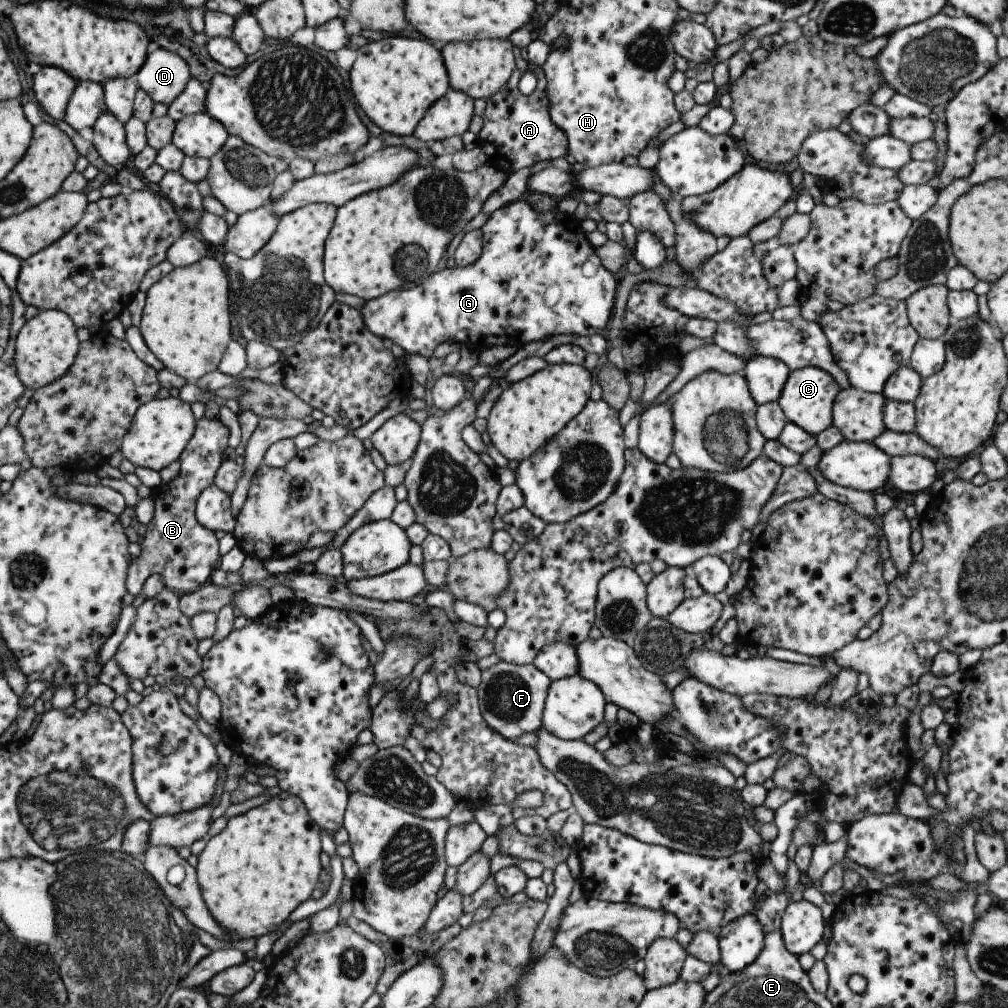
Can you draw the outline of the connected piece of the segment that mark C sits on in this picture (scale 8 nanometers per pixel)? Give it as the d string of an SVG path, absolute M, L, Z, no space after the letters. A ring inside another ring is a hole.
M807 366L789 372L776 402L786 421L799 426L804 432L815 437L823 428L831 425L831 404L839 390L837 382L827 372Z

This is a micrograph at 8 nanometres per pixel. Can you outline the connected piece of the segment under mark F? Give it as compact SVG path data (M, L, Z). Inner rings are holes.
M497 662L481 672L481 683L476 689L479 713L485 724L507 740L541 728L544 700L549 688L549 678L535 666Z

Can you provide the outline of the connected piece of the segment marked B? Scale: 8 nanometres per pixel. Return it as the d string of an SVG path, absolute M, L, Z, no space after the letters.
M216 417L199 418L194 426L191 438L179 456L177 476L169 484L151 490L154 512L145 526L145 534L136 538L140 552L130 558L125 572L125 590L134 597L141 591L143 582L153 574L161 576L163 586L177 596L194 592L211 581L220 560L215 534L198 524L193 512L197 496L213 483L215 472L221 465L221 456L228 447L229 430Z

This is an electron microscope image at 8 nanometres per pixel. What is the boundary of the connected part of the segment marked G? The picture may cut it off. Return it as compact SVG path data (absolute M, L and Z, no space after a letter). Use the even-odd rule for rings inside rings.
M522 198L495 210L480 230L483 246L475 262L464 268L443 268L414 288L393 290L367 300L360 311L365 328L382 340L389 339L405 354L425 359L429 359L435 347L446 340L479 354L493 346L519 349L529 342L555 335L592 336L606 332L613 316L617 283L601 266L579 220L557 208L533 212Z

